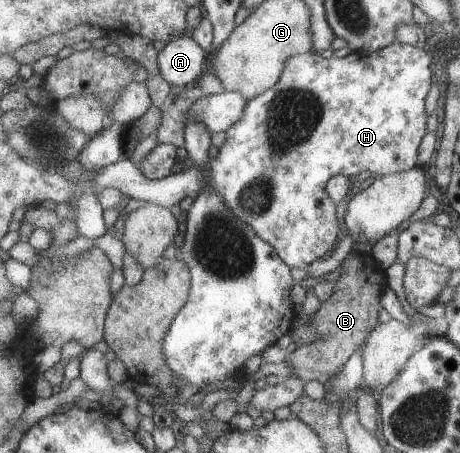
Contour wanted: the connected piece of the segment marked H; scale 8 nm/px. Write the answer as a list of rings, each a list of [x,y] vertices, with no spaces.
[[[394,42],[391,46],[385,47],[383,50],[377,52],[365,53],[363,51],[352,51],[349,55],[341,59],[337,59],[337,57],[334,56],[330,59],[325,59],[319,52],[313,52],[312,50],[305,54],[295,55],[287,61],[282,77],[274,87],[271,87],[271,89],[255,97],[253,100],[248,101],[243,116],[227,131],[226,135],[228,137],[225,144],[219,149],[219,153],[212,158],[212,161],[205,168],[199,168],[194,165],[192,168],[185,171],[176,170],[174,174],[164,179],[151,180],[139,170],[139,167],[137,167],[133,161],[129,161],[128,159],[122,159],[109,168],[104,168],[97,174],[89,174],[79,158],[72,163],[52,164],[51,166],[41,167],[52,174],[57,173],[63,175],[67,177],[67,179],[71,179],[71,181],[91,178],[92,182],[99,184],[100,187],[116,188],[129,198],[135,198],[144,202],[152,202],[169,208],[180,204],[189,195],[199,195],[199,193],[202,193],[202,189],[207,186],[208,190],[214,190],[216,193],[219,193],[219,195],[225,199],[225,202],[236,212],[236,215],[241,218],[242,221],[249,223],[262,239],[271,243],[271,245],[277,249],[279,256],[289,267],[305,270],[305,267],[311,265],[313,261],[327,257],[333,251],[343,233],[343,230],[339,227],[337,205],[327,194],[327,187],[332,178],[336,176],[353,177],[359,175],[359,173],[363,173],[363,171],[370,172],[374,177],[381,177],[388,174],[405,172],[419,165],[420,148],[422,147],[422,140],[427,134],[427,121],[429,121],[430,114],[425,99],[427,99],[430,88],[434,82],[431,58],[431,54],[429,54],[426,49],[418,49],[417,47],[398,42]]]

